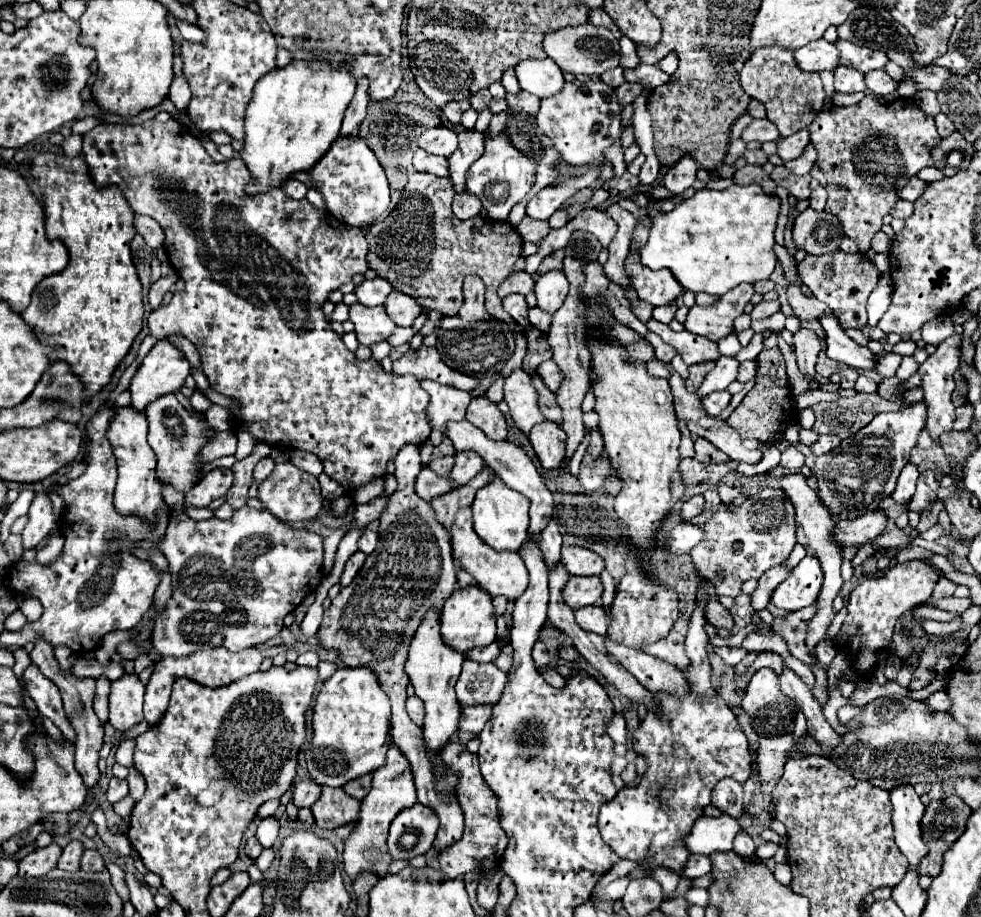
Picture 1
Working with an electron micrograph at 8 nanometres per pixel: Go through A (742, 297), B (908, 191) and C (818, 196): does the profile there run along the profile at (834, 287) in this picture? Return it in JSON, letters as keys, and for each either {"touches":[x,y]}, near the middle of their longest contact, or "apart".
{"A":"apart","B":"apart","C":"apart"}

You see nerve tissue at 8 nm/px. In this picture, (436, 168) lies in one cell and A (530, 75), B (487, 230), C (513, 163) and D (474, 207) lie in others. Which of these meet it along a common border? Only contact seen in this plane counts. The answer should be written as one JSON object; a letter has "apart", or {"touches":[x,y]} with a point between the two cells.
{"A":"apart","B":{"touches":[431,173]},"C":"apart","D":"apart"}

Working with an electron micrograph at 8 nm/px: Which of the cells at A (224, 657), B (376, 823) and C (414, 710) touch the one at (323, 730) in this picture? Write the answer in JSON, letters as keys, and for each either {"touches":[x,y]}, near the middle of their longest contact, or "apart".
{"A":"apart","B":{"touches":[386,759]},"C":"apart"}

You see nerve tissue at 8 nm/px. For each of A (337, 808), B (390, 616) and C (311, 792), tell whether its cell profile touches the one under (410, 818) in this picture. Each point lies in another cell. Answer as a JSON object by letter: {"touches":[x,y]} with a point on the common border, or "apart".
{"A":"apart","B":{"touches":[435,815]},"C":"apart"}

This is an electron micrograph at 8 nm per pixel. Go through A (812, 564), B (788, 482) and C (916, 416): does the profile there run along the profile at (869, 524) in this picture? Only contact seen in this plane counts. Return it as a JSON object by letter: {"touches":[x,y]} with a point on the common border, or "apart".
{"A":"apart","B":{"touches":[832,538]},"C":{"touches":[868,509]}}

